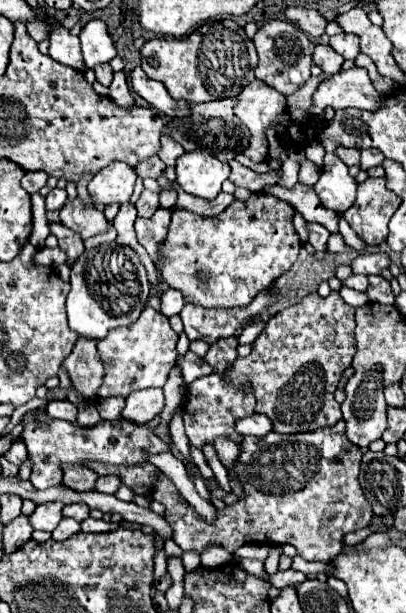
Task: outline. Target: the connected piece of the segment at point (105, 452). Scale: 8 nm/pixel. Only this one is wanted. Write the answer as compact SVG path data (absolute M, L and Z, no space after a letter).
M27 414L25 416L25 430L21 438L25 438L29 456L33 458L33 472L31 484L39 490L47 490L51 486L61 484L61 462L81 462L81 460L101 460L109 464L129 464L135 466L147 460L147 454L169 452L169 446L155 436L155 428L159 418L151 420L149 424L129 424L127 420L121 426L111 426L111 422L101 422L93 428L81 428L65 420L53 420L45 414Z

